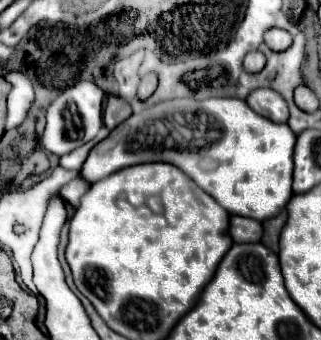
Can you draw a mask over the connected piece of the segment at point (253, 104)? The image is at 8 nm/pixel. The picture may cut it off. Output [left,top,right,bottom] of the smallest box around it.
[247,88,289,122]

